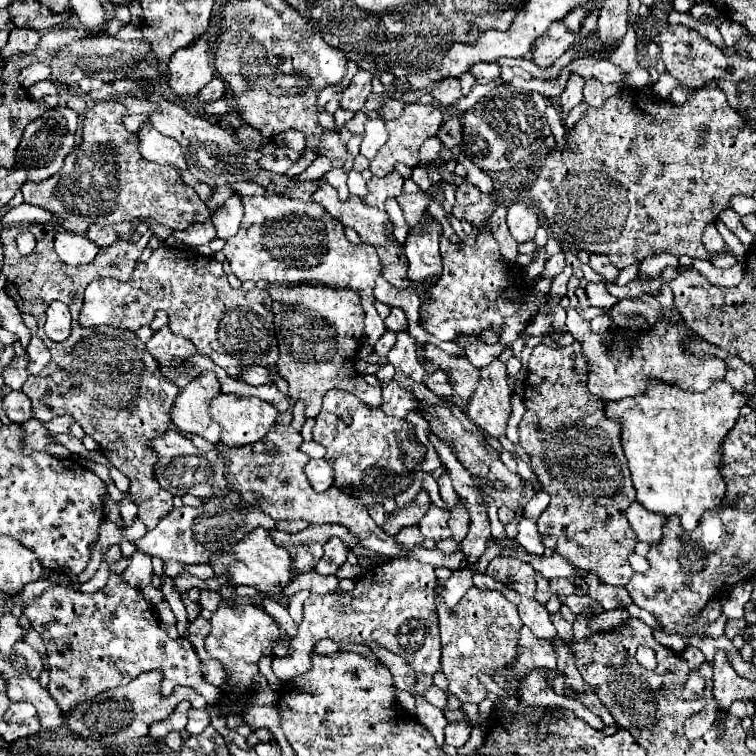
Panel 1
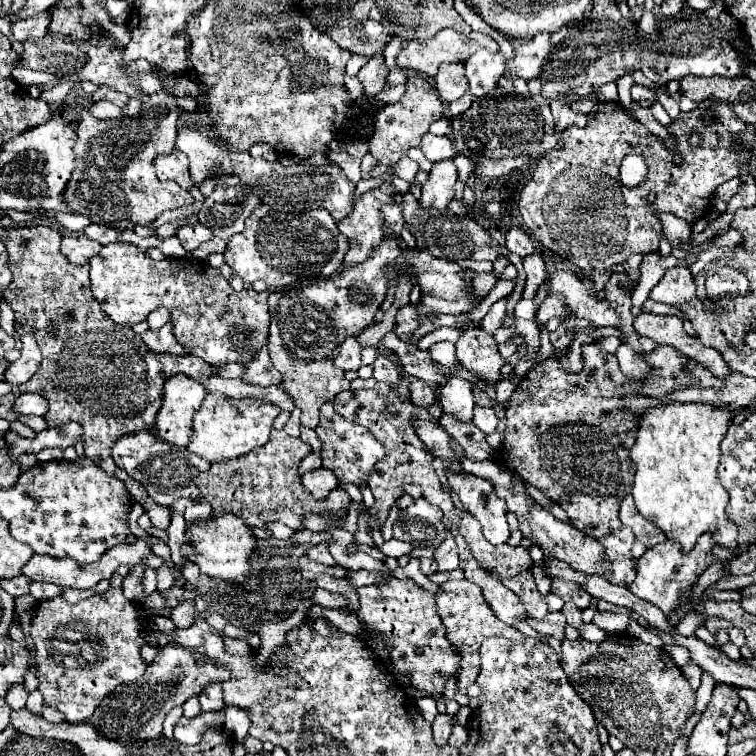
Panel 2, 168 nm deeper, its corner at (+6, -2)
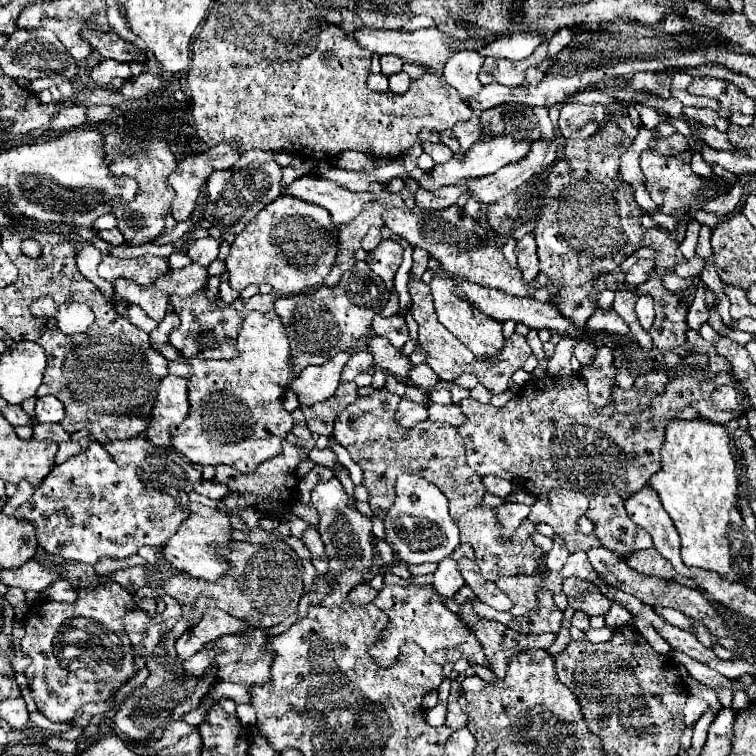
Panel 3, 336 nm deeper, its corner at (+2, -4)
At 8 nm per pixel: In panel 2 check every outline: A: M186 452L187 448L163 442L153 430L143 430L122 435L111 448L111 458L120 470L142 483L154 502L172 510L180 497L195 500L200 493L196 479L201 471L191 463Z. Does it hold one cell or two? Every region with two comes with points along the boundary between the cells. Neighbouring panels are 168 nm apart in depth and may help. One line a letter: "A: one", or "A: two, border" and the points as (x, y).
A: one

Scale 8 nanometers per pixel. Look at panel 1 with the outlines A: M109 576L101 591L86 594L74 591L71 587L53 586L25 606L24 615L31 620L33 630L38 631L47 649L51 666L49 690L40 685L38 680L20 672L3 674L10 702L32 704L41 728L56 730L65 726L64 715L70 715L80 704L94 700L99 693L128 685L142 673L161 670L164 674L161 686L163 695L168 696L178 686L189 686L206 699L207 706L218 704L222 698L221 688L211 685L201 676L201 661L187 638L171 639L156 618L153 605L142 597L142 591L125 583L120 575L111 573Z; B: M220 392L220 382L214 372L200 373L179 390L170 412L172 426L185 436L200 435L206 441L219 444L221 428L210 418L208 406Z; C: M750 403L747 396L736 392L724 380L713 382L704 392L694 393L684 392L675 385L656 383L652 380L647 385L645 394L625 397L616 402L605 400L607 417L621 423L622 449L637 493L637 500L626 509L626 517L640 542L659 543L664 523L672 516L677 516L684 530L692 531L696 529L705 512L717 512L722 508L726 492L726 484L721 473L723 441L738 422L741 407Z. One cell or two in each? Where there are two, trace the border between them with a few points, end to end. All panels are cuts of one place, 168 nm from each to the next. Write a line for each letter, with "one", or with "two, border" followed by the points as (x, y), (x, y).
A: two, border (49, 690), (49, 695), (64, 714)
B: one
C: two, border (636, 500), (649, 511), (658, 512), (667, 519)

